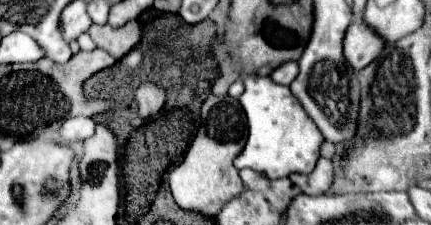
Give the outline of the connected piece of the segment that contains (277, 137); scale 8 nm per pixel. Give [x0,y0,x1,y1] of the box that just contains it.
[235,74,325,178]

